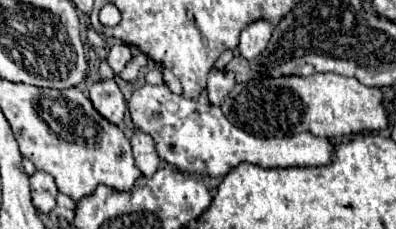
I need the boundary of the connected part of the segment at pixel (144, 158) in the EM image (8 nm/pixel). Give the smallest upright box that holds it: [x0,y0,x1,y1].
[132,131,160,177]

